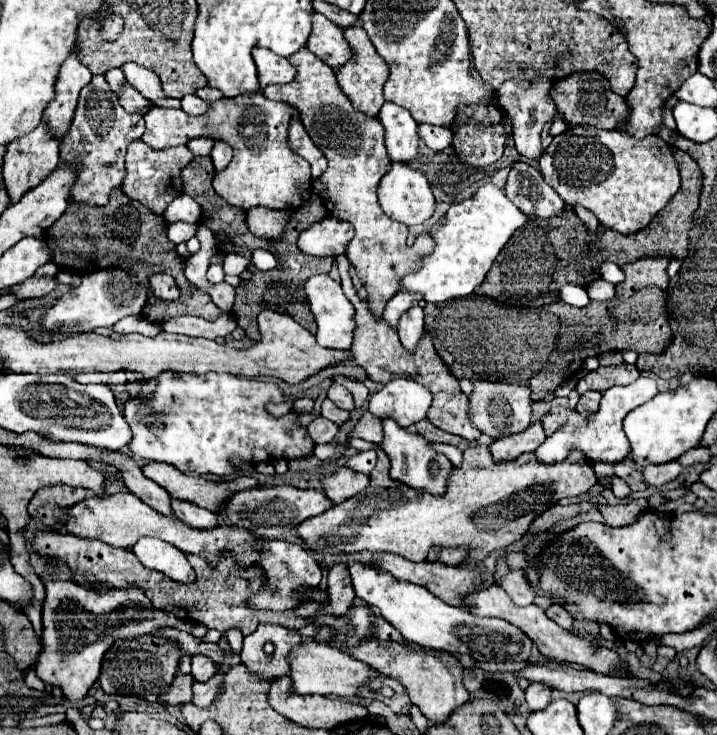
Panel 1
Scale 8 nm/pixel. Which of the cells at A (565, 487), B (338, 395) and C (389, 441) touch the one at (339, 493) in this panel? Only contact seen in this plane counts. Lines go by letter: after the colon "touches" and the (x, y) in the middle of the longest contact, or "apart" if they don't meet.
A: touches (355, 494)
B: apart
C: apart

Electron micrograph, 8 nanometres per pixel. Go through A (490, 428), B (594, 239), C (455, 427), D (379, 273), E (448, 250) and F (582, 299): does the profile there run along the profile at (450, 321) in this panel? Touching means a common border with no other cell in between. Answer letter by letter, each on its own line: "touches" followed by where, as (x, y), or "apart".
A: touches (507, 382)
B: touches (516, 305)
C: touches (440, 356)
D: apart
E: touches (447, 300)
F: touches (576, 305)

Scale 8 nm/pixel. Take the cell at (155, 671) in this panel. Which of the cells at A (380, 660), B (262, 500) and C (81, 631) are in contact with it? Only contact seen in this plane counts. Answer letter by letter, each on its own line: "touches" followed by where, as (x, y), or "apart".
A: apart
B: apart
C: touches (113, 644)

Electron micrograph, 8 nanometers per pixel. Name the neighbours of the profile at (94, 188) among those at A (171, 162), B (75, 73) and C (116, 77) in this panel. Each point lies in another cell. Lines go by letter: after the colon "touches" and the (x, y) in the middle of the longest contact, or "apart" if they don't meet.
A: touches (125, 160)
B: touches (76, 107)
C: touches (109, 86)

